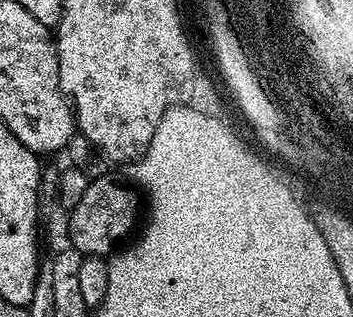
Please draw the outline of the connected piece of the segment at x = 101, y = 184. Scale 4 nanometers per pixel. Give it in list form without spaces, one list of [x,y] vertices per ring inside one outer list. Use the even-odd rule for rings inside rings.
[[[111,176],[91,178],[81,202],[66,217],[67,232],[71,235],[70,247],[82,252],[84,256],[110,257],[116,247],[114,244],[122,236],[129,235],[135,224],[136,189],[132,188],[126,188],[121,181],[114,180]]]

